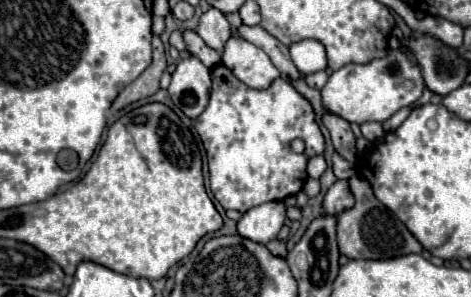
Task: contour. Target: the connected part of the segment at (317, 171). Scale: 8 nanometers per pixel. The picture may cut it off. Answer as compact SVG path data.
M323 155L313 157L309 161L309 165L307 165L307 173L309 173L311 179L319 179L325 173L325 169L327 169L327 163L325 163L325 157Z

